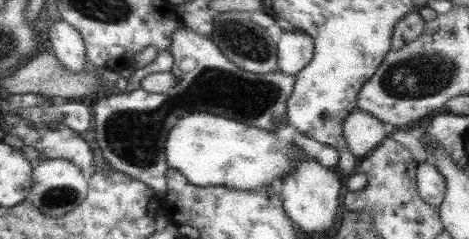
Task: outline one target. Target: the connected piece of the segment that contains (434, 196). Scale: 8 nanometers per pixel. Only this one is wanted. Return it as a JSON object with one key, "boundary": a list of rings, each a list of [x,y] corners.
{"boundary":[[[430,162],[418,164],[416,166],[416,188],[418,188],[418,196],[432,208],[438,208],[444,192],[446,192],[446,182],[442,178],[442,174],[438,172],[436,166],[432,166]]]}

